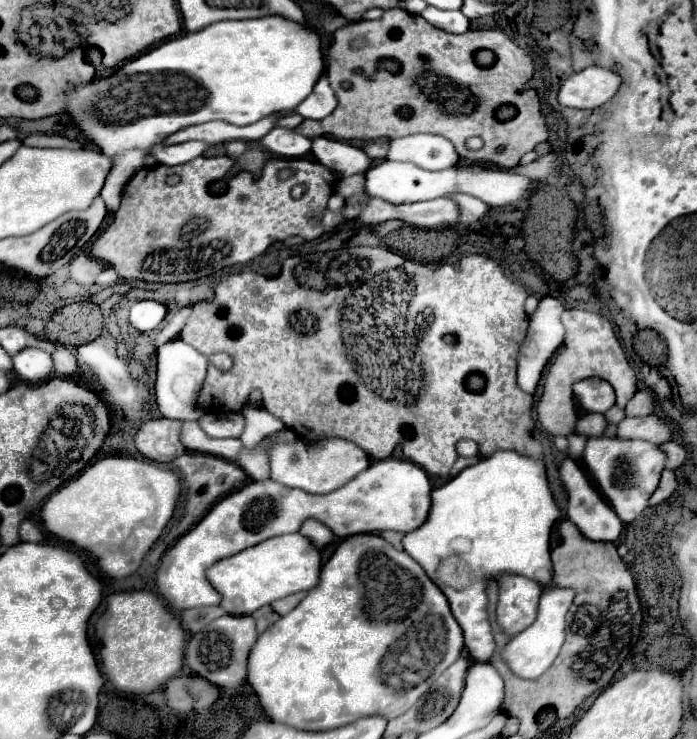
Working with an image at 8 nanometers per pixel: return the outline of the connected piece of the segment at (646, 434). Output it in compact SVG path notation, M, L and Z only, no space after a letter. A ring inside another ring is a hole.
M655 415L647 417L627 417L619 423L617 435L621 439L645 439L651 443L667 443L673 437L673 427Z

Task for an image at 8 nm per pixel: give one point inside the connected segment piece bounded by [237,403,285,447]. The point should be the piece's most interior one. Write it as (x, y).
(259, 423)

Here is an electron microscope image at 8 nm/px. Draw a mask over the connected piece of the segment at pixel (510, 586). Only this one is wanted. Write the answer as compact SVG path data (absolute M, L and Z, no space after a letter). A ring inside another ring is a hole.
M499 575L499 601L497 601L497 623L501 631L513 639L525 631L535 619L539 609L539 597L543 587L521 575Z

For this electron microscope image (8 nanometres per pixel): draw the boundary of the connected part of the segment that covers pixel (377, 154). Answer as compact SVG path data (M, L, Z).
M371 141L363 147L363 151L371 157L371 159L385 159L387 155L387 149L389 149L389 143L387 141Z

